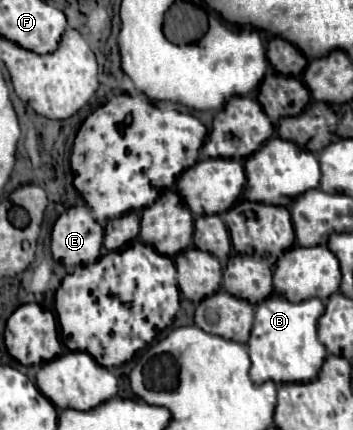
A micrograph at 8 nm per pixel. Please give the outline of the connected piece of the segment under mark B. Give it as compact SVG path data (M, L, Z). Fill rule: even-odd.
M269 297L261 301L255 309L255 321L249 337L249 357L251 357L251 379L261 381L313 381L317 377L327 349L317 339L317 319L323 313L321 299L305 299L301 303L291 303L285 299Z

